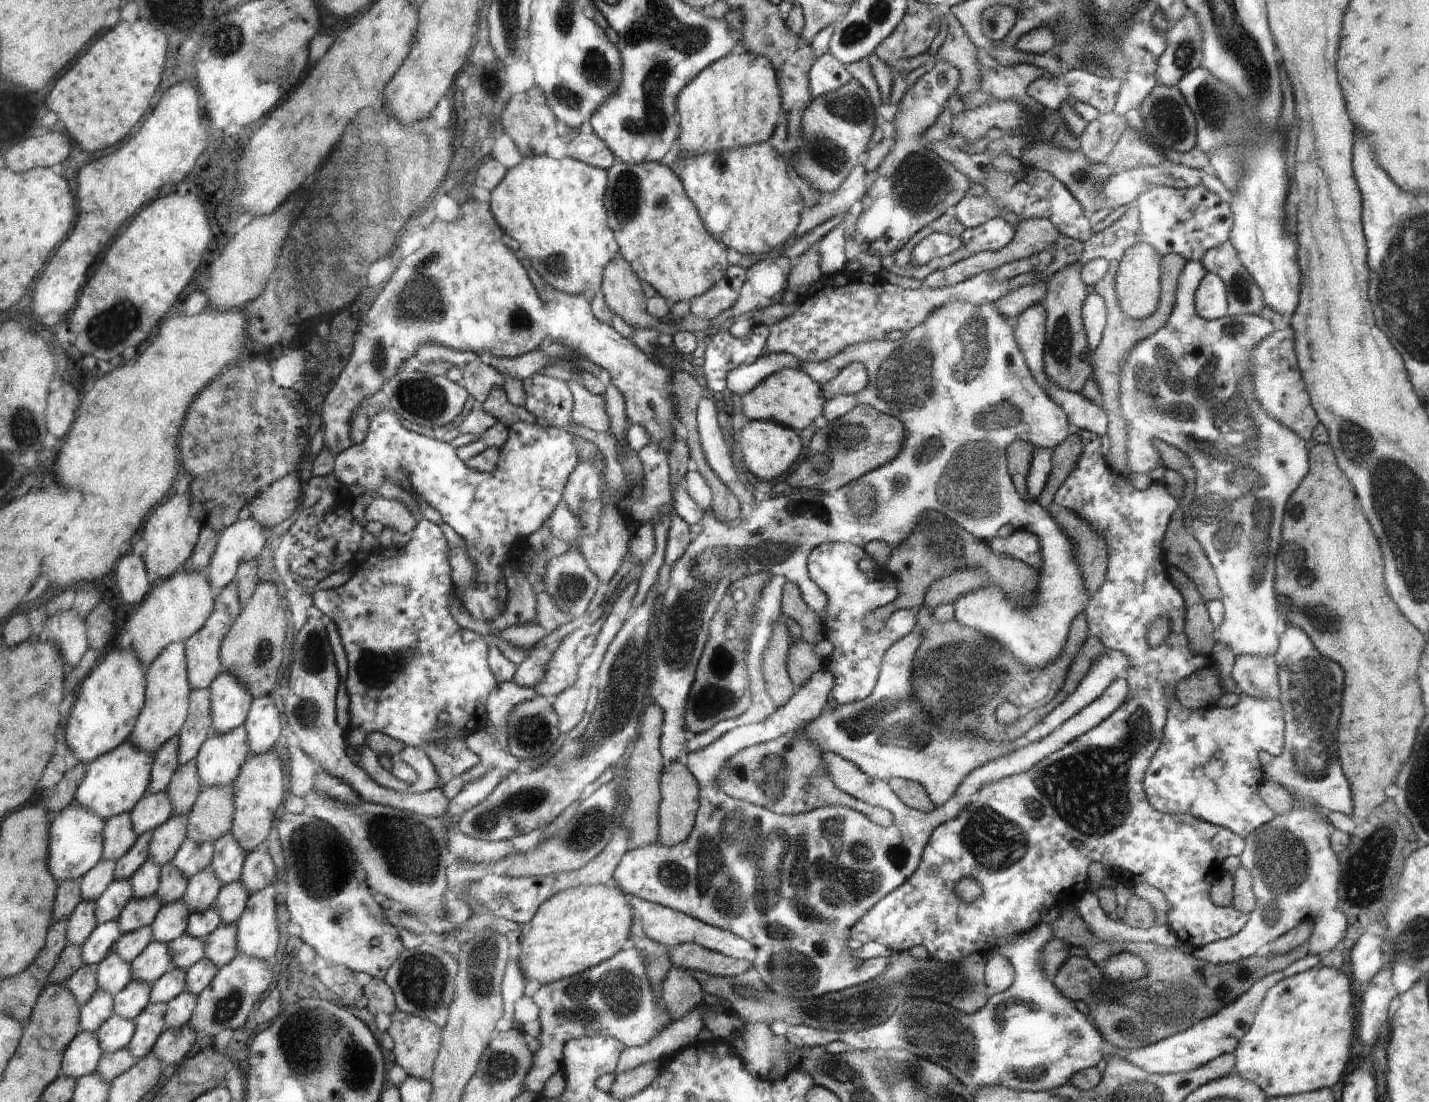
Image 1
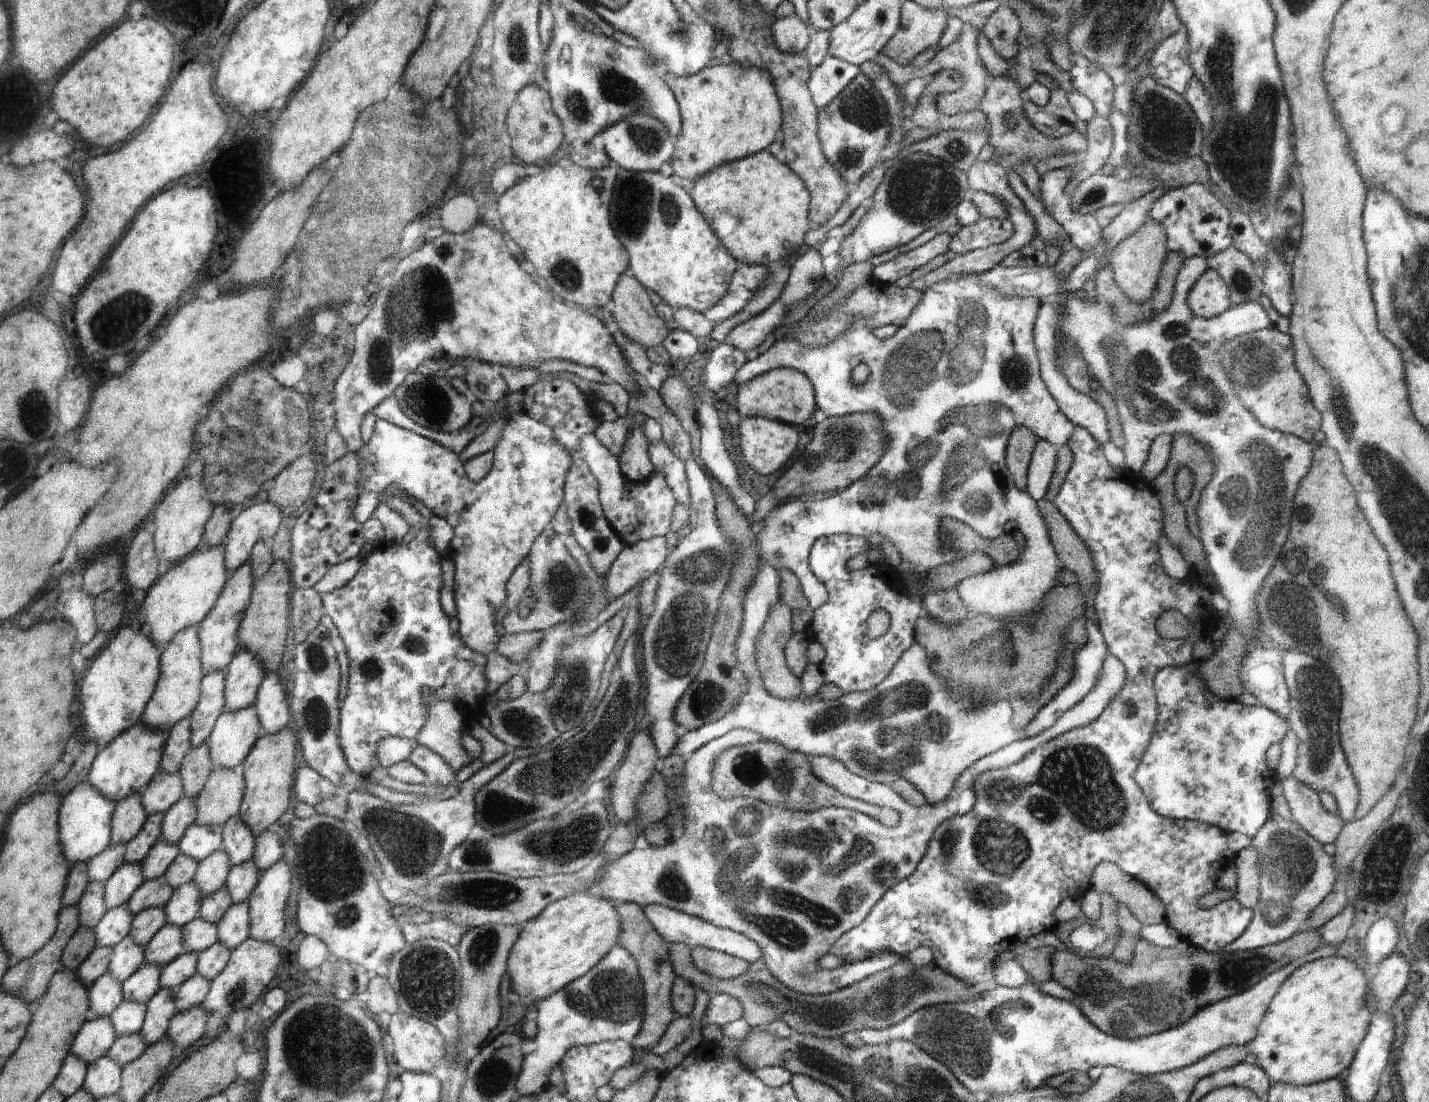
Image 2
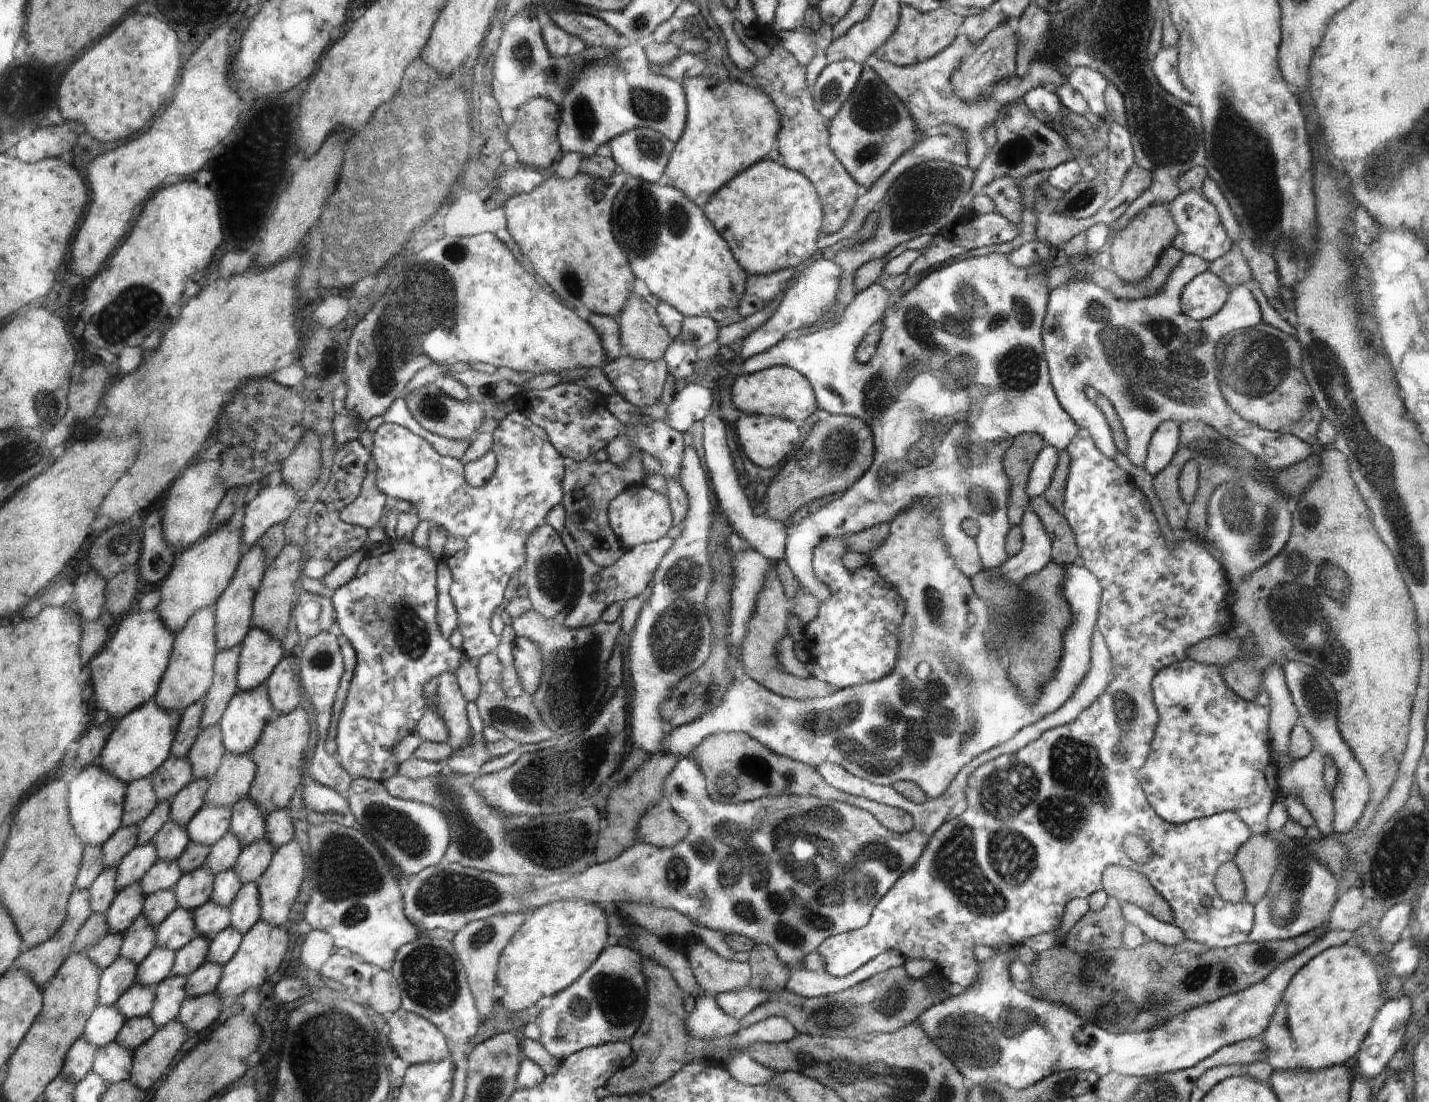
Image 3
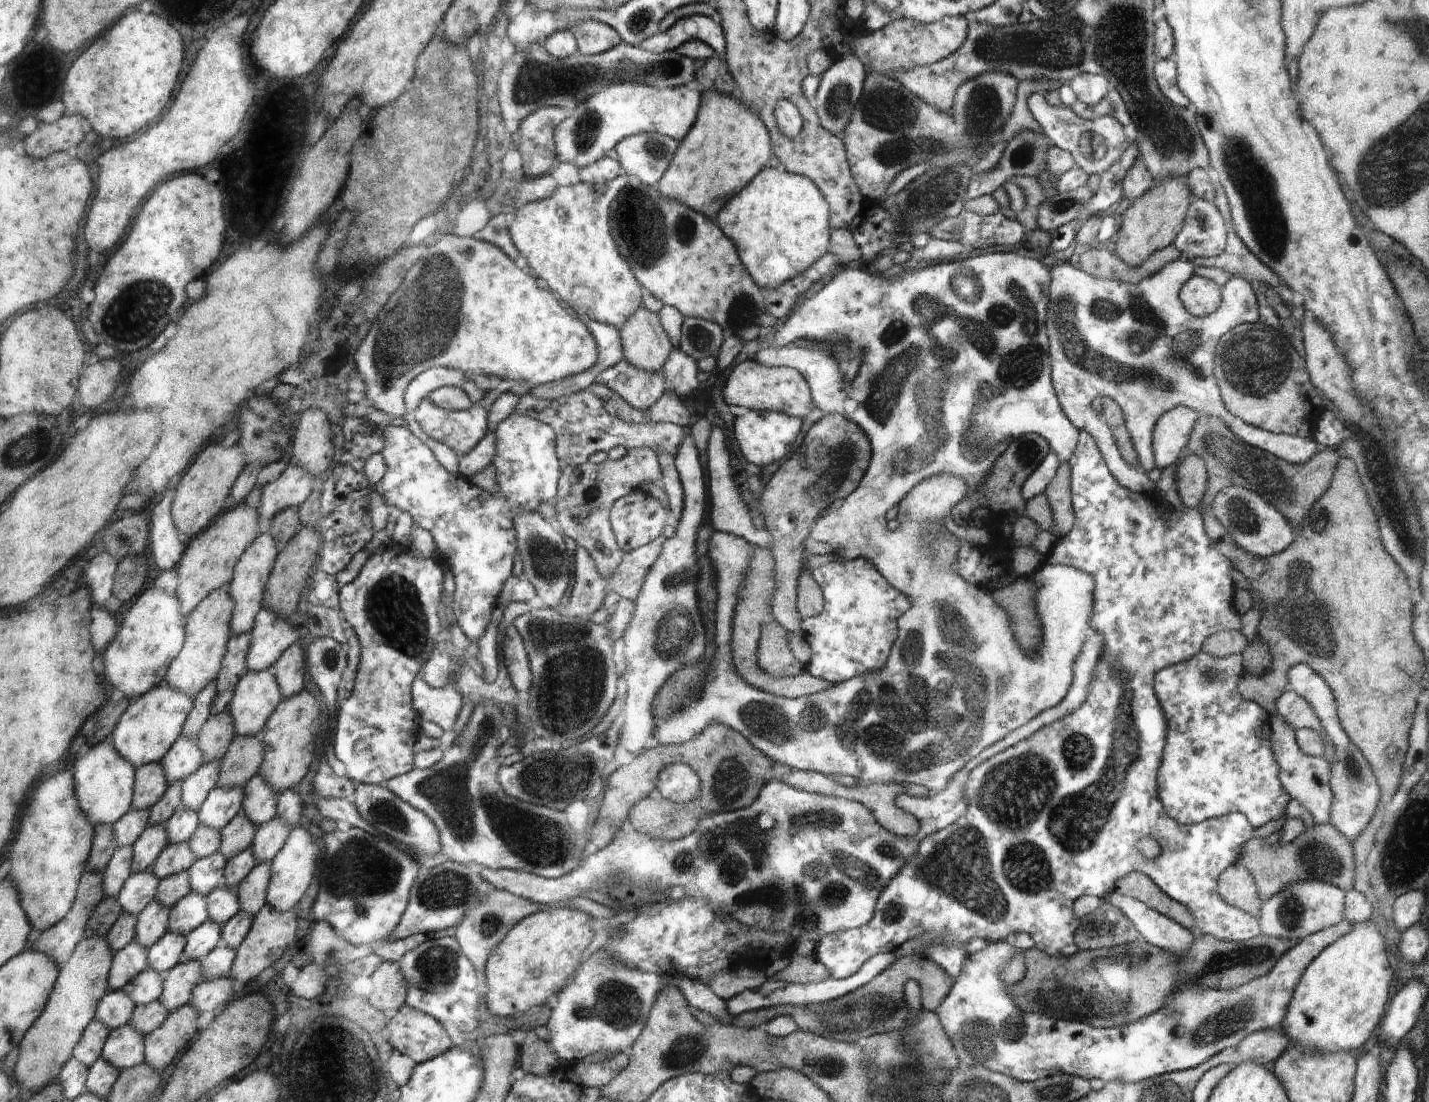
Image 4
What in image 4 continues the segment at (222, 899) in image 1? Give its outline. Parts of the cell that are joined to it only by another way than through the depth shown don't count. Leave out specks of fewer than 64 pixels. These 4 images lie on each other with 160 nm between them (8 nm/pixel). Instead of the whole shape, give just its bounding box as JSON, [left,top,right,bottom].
[251,817,293,864]

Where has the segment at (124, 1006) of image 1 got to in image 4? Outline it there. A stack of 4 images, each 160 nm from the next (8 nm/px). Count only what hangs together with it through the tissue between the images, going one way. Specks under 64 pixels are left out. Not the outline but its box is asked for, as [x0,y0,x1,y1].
[147,931,186,975]

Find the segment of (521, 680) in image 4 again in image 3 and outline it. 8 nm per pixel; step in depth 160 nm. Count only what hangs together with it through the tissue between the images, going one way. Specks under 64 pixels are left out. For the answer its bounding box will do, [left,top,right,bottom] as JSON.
[513,637,545,696]

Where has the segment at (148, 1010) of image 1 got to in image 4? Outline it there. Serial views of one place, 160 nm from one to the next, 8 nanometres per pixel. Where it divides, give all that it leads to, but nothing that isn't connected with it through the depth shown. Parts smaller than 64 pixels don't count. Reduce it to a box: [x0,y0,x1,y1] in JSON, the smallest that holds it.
[160,960,201,1012]

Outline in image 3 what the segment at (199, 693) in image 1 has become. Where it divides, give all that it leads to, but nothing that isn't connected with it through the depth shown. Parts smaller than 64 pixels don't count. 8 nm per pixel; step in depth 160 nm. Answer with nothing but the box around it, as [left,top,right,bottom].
[200,645,240,730]

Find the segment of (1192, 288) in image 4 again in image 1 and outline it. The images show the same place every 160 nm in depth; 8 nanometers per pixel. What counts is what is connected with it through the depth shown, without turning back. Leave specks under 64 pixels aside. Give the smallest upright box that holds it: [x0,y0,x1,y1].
[1195,272,1227,321]

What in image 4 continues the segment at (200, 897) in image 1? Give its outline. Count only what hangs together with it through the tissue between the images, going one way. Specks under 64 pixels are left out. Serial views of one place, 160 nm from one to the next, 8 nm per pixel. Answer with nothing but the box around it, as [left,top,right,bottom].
[220,812,256,860]

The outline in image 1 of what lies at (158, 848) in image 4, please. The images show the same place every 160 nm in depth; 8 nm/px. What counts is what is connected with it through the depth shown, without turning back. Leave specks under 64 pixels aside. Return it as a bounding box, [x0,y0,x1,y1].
[95,879,133,924]

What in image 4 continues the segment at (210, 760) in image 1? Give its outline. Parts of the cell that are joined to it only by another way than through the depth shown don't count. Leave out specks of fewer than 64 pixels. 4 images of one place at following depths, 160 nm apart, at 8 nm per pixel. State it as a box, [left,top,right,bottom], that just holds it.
[228,669,283,737]

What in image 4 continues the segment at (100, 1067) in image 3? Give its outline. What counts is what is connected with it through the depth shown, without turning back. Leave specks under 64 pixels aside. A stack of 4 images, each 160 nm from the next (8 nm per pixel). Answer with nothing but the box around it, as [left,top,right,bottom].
[102,1025,145,1071]

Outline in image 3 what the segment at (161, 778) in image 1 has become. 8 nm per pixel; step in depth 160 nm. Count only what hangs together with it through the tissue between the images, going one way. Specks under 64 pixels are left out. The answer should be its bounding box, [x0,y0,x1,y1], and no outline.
[172,698,205,758]

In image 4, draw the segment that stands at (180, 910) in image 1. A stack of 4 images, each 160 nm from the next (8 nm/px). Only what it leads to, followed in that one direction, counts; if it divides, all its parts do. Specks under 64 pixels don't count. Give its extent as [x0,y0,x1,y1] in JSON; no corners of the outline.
[187,850,227,896]

